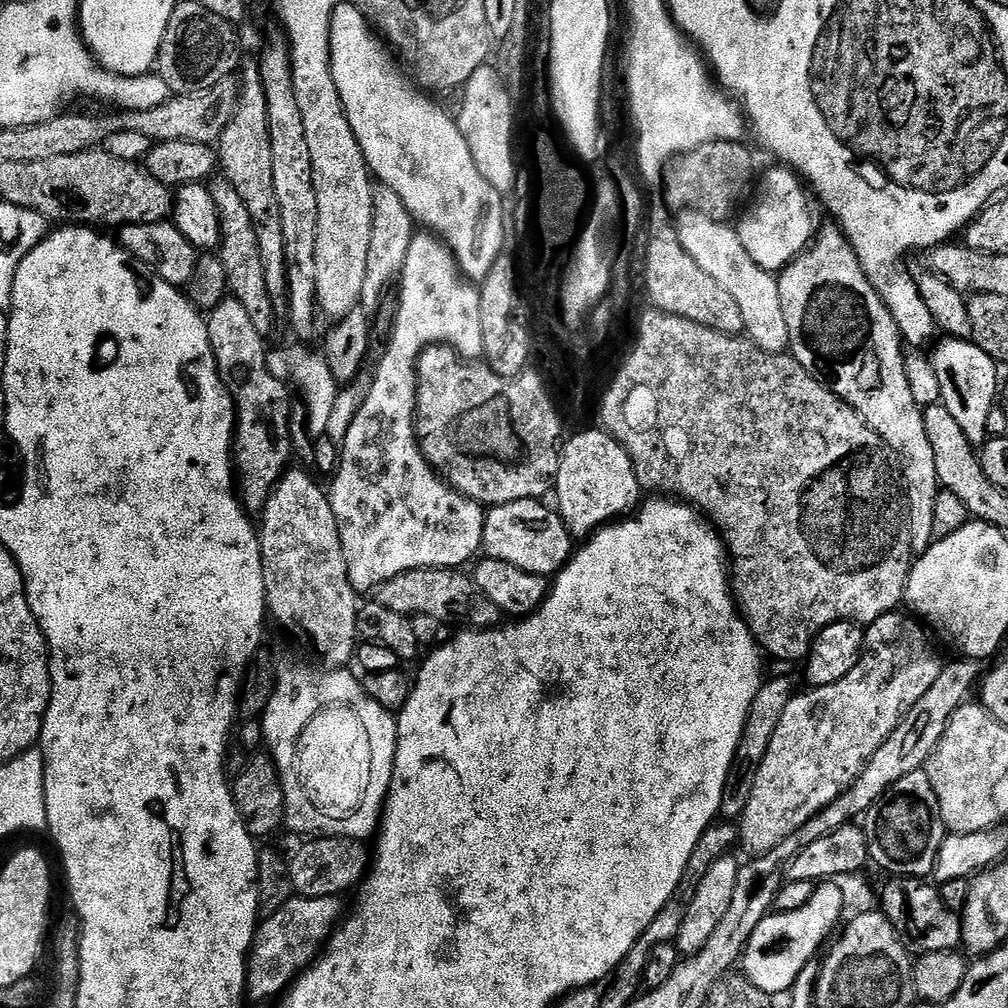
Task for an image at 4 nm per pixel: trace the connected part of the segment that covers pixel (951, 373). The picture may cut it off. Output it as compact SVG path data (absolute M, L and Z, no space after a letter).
M944 338L941 341L930 352L932 369L934 374L938 374L940 403L946 406L946 410L950 410L954 422L962 426L962 434L966 434L969 442L979 446L990 436L987 432L987 418L990 410L998 404L1001 369L997 361L992 360L990 354L986 354L986 350L979 348L971 339Z

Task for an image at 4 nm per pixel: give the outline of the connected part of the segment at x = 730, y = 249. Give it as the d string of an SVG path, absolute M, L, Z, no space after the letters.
M687 210L679 213L680 221L674 227L682 242L684 252L738 302L738 310L742 314L743 331L762 350L783 353L788 348L788 331L786 318L782 318L782 302L778 298L778 279L773 273L767 272L762 266L750 258L735 227L719 220L712 220L701 212Z

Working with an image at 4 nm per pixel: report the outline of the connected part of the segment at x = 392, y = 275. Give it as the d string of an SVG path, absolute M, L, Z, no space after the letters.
M378 184L372 189L372 222L369 253L366 256L366 275L358 310L364 316L372 318L380 308L380 300L386 286L399 275L405 264L406 251L416 232L412 215L406 210L398 194L388 187Z

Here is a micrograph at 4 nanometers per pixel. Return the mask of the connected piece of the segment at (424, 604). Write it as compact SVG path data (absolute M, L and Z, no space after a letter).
M415 568L398 574L374 589L374 603L386 606L386 610L394 610L394 614L409 618L426 614L440 620L441 625L460 624L456 626L463 626L468 630L495 628L502 620L498 606L494 606L477 590L471 575L454 568Z

